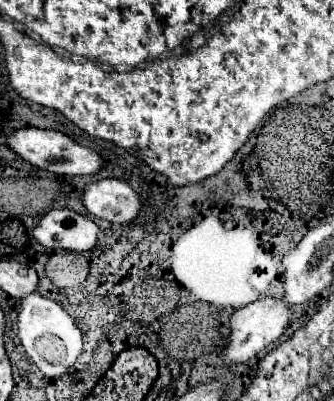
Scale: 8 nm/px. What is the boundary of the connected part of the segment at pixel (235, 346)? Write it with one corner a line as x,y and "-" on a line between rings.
266,297
260,301
254,301
238,311
232,313
230,317
230,341
226,349
222,351
222,363
224,367
234,367
240,363
246,363
254,357
258,357
262,351
266,351
272,343
280,339
284,333
288,321
290,321
290,305
286,301
278,301
274,297

